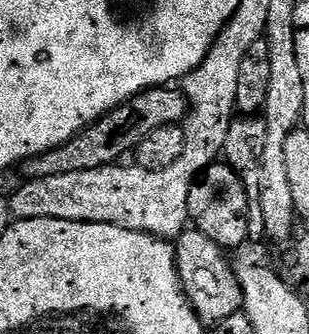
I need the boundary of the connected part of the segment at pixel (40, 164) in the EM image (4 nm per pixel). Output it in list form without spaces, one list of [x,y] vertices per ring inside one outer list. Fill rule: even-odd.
[[[172,85],[157,86],[153,90],[143,90],[136,94],[135,97],[129,99],[128,102],[121,106],[116,106],[114,110],[109,111],[97,122],[91,123],[84,130],[74,136],[71,140],[67,140],[61,146],[57,146],[54,150],[43,152],[34,158],[28,158],[26,162],[20,163],[19,170],[25,173],[26,179],[30,178],[46,178],[47,176],[67,176],[67,172],[91,172],[91,168],[103,168],[111,166],[122,161],[121,158],[125,153],[136,151],[137,145],[151,132],[155,132],[155,128],[163,128],[164,126],[175,126],[186,121],[189,113],[189,99],[186,98],[184,89],[174,88]]]

